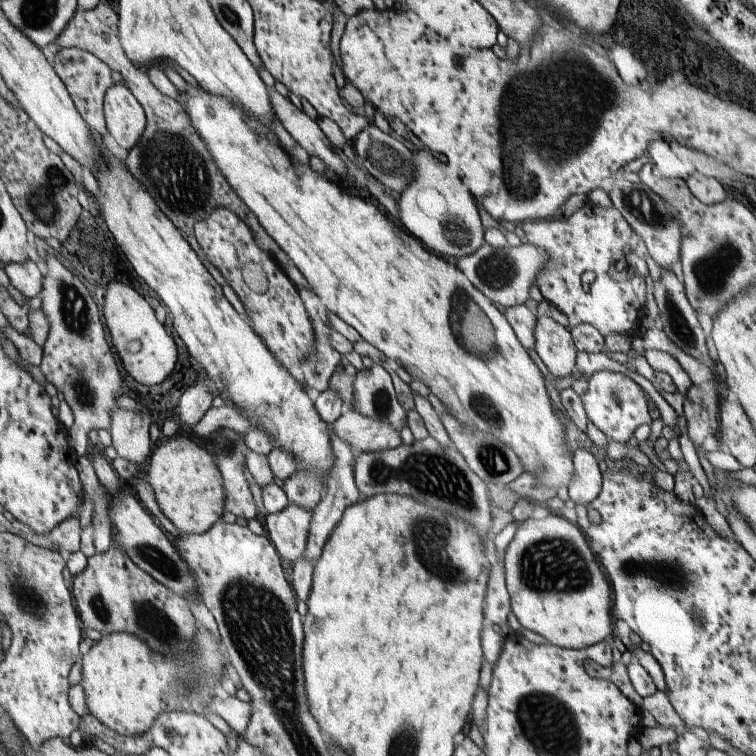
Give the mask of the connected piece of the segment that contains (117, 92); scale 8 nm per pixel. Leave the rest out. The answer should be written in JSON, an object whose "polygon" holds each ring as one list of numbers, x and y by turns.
{"polygon":[[123,82,114,83,104,96,104,120,108,134,130,151,147,128,147,115,135,93]]}

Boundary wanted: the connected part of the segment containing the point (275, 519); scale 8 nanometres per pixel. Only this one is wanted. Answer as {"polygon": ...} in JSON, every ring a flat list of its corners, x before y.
{"polygon":[[289,502,284,510,266,514,265,529,272,536,272,542,280,556,295,562,304,554,312,513,313,510,306,510]]}

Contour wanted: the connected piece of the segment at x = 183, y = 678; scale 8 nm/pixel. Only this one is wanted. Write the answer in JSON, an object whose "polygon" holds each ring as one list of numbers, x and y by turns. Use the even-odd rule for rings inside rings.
{"polygon":[[208,629,204,632,199,631,196,636,196,649,191,656,164,656,156,650,152,650,144,640,128,632,112,632,102,636,88,653,82,658,82,679,81,684,86,694,86,704,89,713,100,720,104,726,110,730,122,734,122,736,134,736,134,734,145,734,151,730,155,720,163,712,192,712,205,716,208,704,212,702,214,686,220,682,223,670,222,651,220,641]]}

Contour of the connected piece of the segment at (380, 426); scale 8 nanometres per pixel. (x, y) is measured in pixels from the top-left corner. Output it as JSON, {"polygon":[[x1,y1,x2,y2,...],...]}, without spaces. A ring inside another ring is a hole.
{"polygon":[[356,408,333,422,332,430,334,435,346,440,356,454,390,450,402,444,399,431,392,428,388,422,368,418]]}

